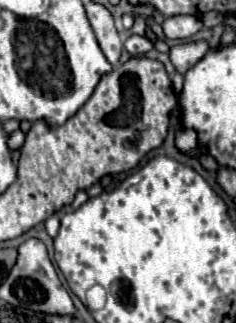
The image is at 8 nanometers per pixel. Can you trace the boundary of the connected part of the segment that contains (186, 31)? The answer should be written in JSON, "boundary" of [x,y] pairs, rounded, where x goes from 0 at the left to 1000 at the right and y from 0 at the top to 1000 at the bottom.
{"boundary":[[[729,50],[729,56],[695,62],[686,93],[695,93],[703,118],[771,124],[771,118],[805,118],[831,99],[847,99],[856,93],[856,62],[831,56],[831,50]]]}

